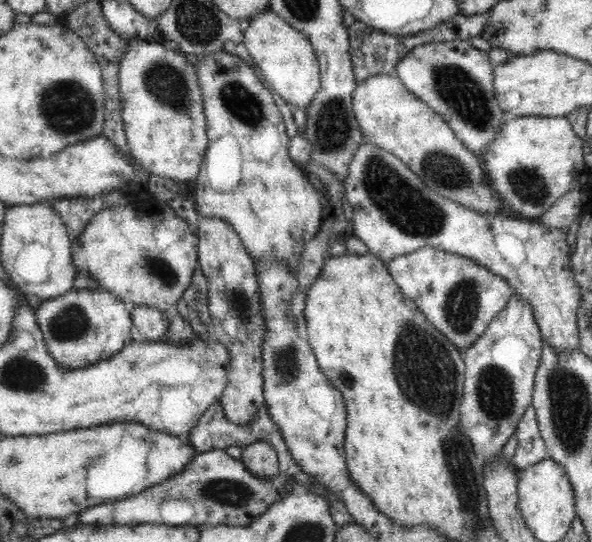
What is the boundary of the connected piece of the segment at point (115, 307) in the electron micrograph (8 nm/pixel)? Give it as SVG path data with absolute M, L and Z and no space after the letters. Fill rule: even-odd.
M73 289L62 296L42 301L36 310L36 321L42 330L45 347L55 362L61 368L75 370L108 359L123 346L137 340L131 307L107 289Z

